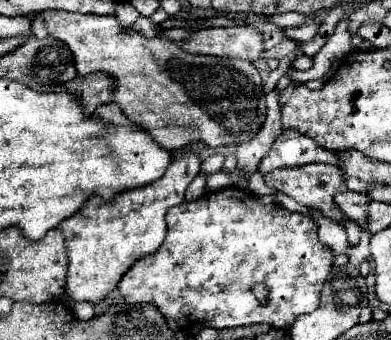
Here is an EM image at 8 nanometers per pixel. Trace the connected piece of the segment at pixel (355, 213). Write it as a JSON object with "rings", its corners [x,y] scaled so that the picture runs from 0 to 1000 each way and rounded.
{"rings":[[[885,562],[875,568],[875,579],[864,579],[864,609],[900,644],[921,662],[926,679],[941,674],[941,597],[951,585],[936,579],[936,574],[916,574],[916,568],[900,568],[900,562]]]}

